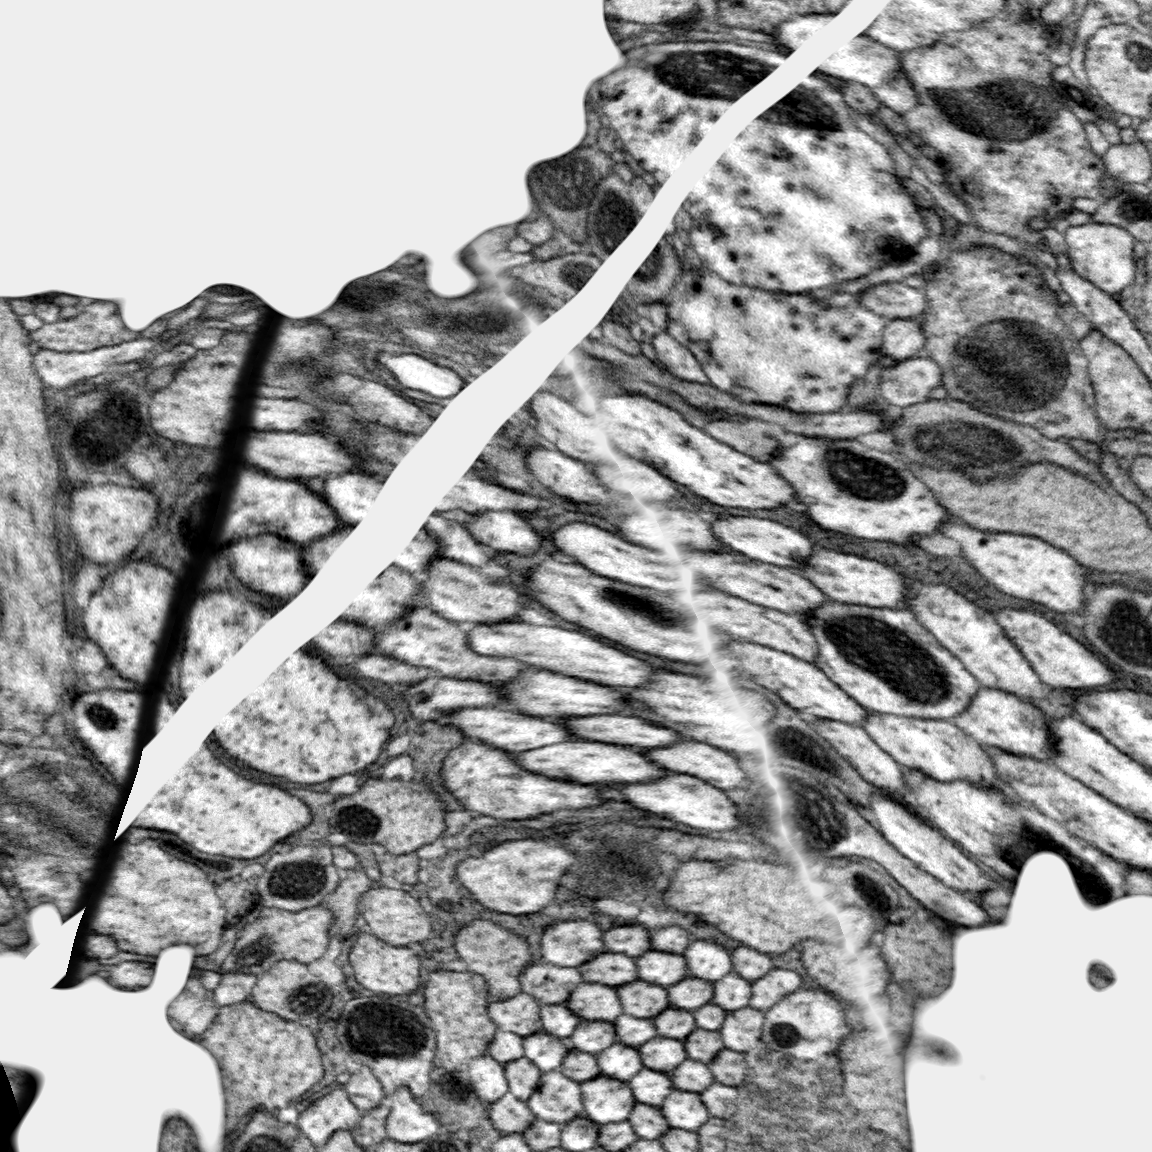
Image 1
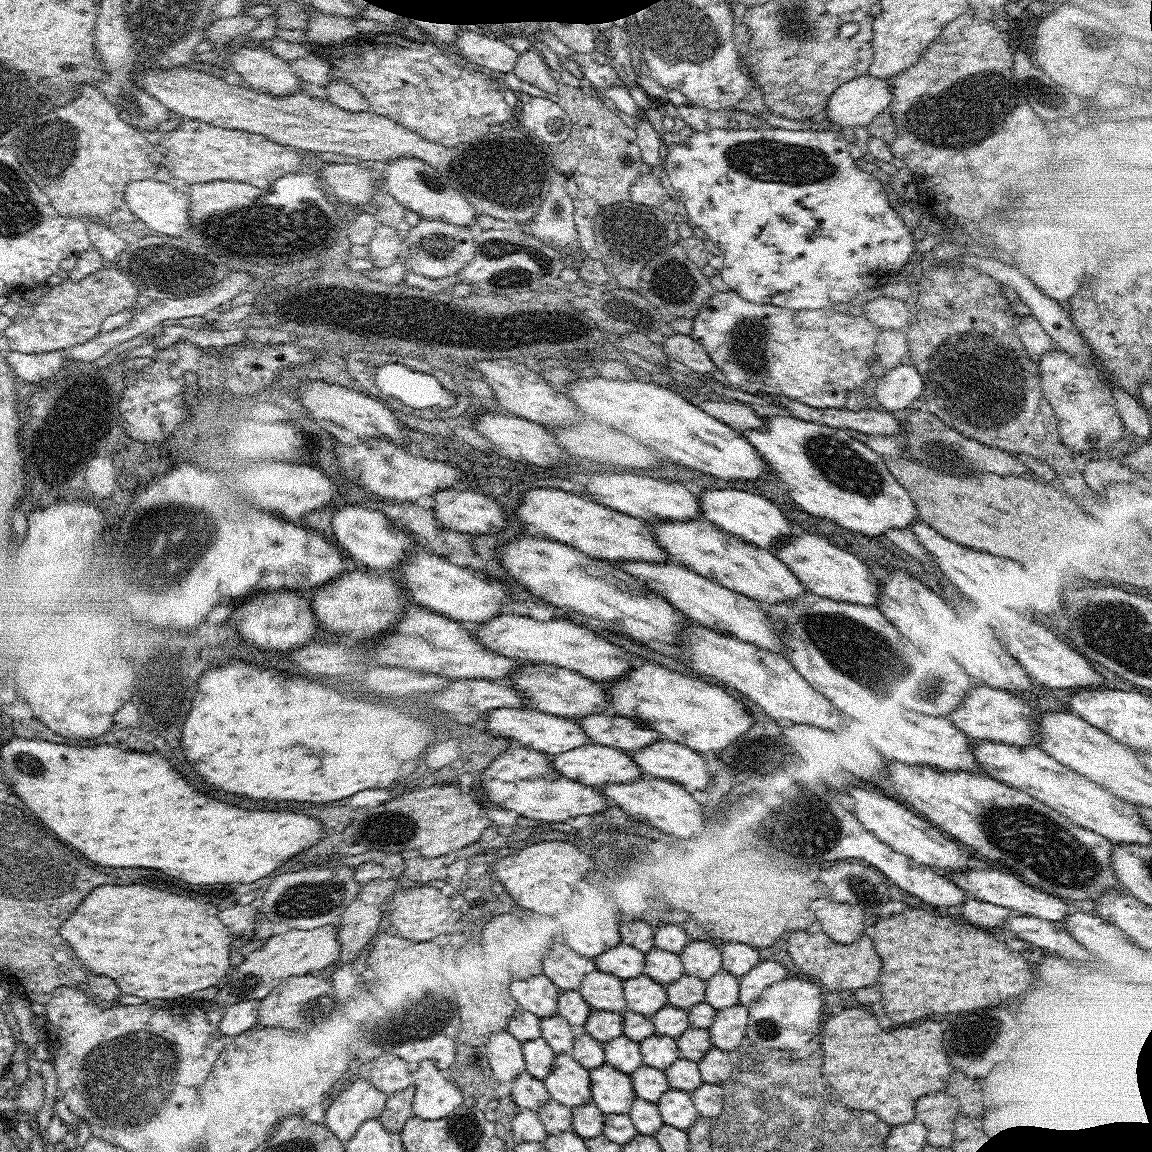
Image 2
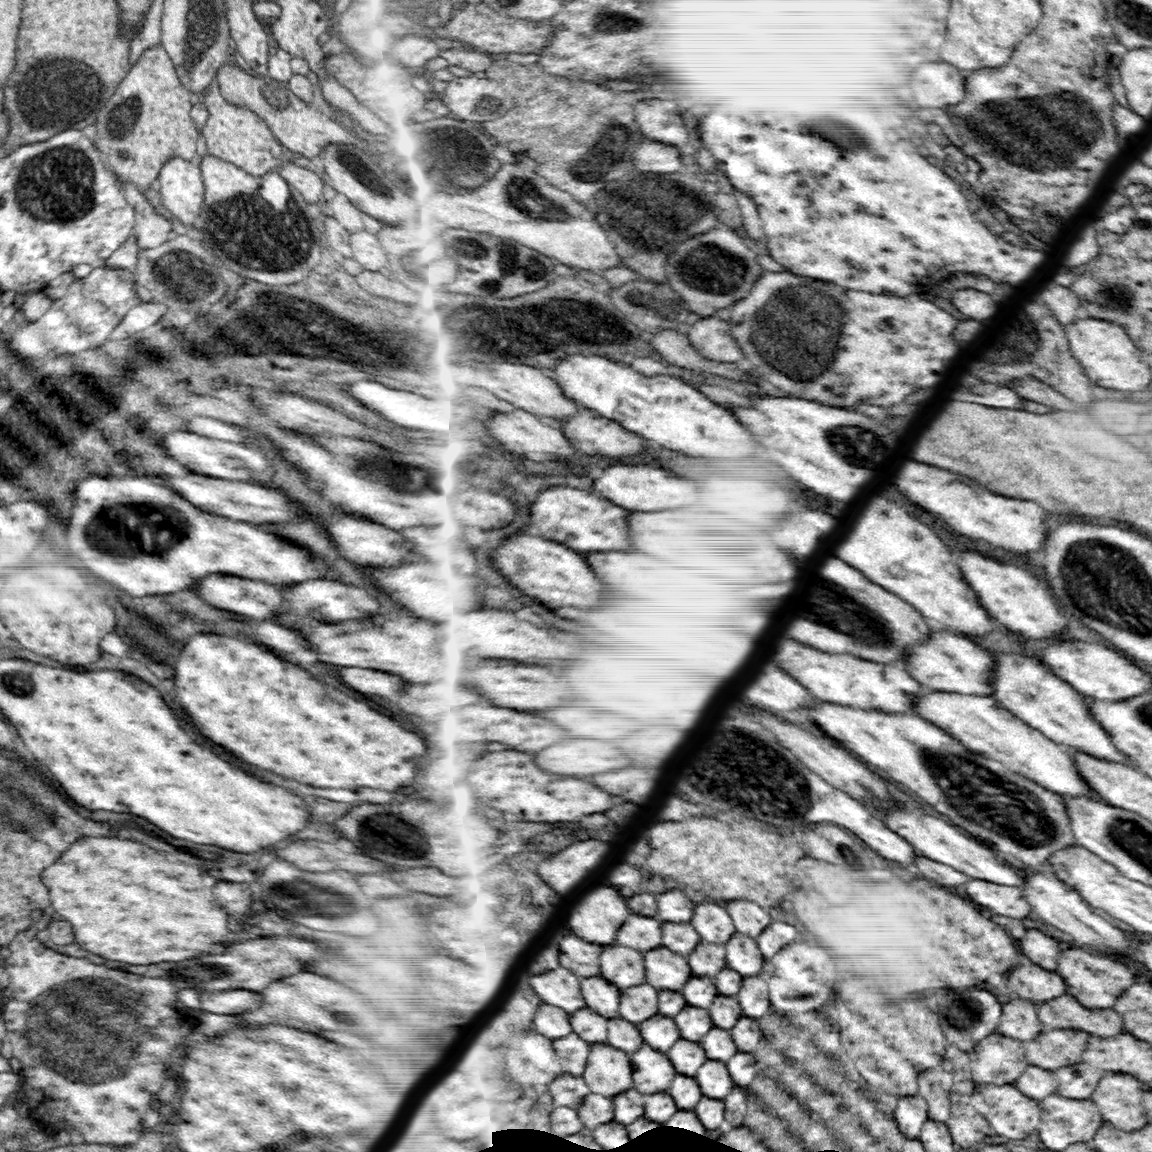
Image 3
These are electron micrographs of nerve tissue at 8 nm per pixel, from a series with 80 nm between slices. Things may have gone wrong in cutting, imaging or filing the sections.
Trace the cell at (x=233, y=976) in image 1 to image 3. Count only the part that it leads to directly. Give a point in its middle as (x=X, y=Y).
(x=224, y=1004)

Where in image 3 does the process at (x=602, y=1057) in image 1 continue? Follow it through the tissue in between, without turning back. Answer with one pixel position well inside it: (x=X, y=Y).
(x=661, y=1033)

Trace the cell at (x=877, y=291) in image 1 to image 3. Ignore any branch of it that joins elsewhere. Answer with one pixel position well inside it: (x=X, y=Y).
(x=978, y=305)

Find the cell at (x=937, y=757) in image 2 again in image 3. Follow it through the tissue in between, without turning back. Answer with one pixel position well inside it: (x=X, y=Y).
(x=838, y=680)

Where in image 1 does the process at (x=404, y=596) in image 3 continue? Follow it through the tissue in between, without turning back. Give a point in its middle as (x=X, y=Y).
(x=479, y=601)

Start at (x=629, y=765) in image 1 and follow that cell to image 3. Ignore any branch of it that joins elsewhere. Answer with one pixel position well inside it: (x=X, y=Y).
(x=575, y=757)

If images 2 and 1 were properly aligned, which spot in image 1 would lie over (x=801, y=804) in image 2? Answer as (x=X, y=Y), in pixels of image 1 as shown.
(x=811, y=804)

